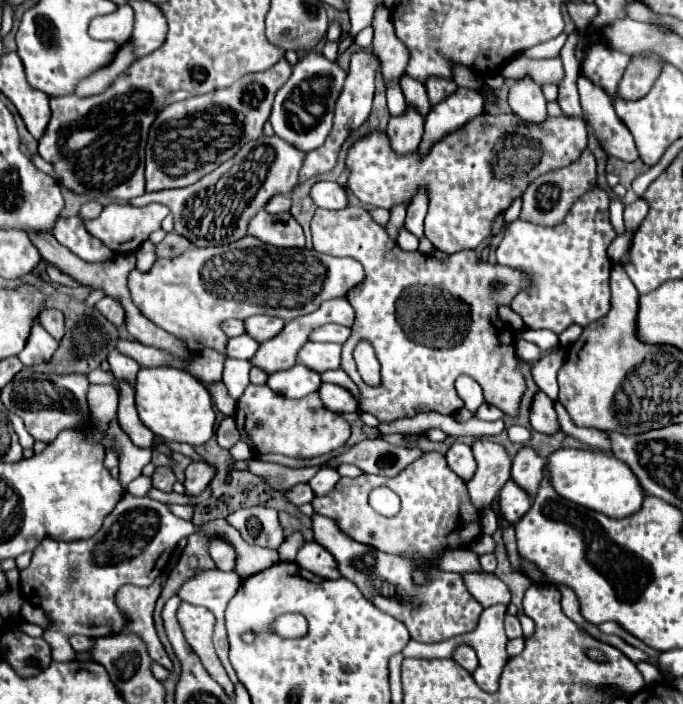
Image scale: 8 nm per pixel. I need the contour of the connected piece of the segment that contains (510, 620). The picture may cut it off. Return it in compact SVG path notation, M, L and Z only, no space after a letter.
M506 615L506 635L508 635L508 637L524 637L524 635L522 635L522 627L520 627L518 617Z

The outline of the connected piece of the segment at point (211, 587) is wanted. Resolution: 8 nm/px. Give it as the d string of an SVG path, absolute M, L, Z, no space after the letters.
M212 569L212 571L200 573L198 577L188 581L186 585L182 585L182 589L178 593L186 603L202 605L216 615L214 647L216 647L216 653L218 653L224 669L228 671L228 677L232 679L232 683L238 683L238 677L228 661L228 635L226 635L224 611L226 611L230 597L234 597L234 593L238 591L238 587L240 587L240 577L236 577L234 573L224 573L220 569Z

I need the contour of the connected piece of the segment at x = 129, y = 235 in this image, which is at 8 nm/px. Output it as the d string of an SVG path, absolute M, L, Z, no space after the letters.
M110 203L104 207L100 217L82 221L88 233L92 233L92 237L98 237L108 249L114 249L114 253L122 255L122 253L134 253L150 237L150 233L160 229L160 223L168 213L170 213L168 207L160 203L150 203L146 207L132 207L128 203Z

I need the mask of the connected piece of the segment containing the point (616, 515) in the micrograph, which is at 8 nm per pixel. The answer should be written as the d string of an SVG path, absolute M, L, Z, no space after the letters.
M560 449L548 457L546 471L552 477L554 489L572 503L586 505L592 511L598 511L612 519L622 519L638 513L646 497L638 477L632 473L626 463L618 461L612 453L592 451L592 449Z

